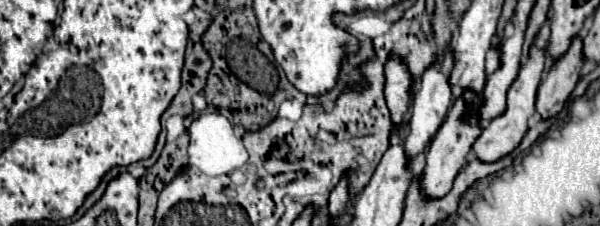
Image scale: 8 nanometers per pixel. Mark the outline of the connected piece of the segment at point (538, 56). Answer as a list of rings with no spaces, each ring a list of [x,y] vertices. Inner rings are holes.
[[[534,38],[532,46],[530,46],[530,52],[528,52],[528,58],[522,62],[520,70],[518,70],[518,76],[516,80],[512,82],[512,86],[508,88],[508,102],[506,102],[506,112],[496,116],[494,120],[490,120],[488,128],[482,130],[482,134],[476,138],[472,150],[474,154],[480,158],[480,160],[486,160],[486,162],[494,162],[506,154],[510,154],[522,140],[522,136],[526,134],[528,130],[528,120],[530,116],[534,114],[534,104],[536,104],[536,92],[538,92],[538,84],[540,84],[540,78],[542,78],[542,72],[546,68],[546,48],[538,46],[538,38]]]

